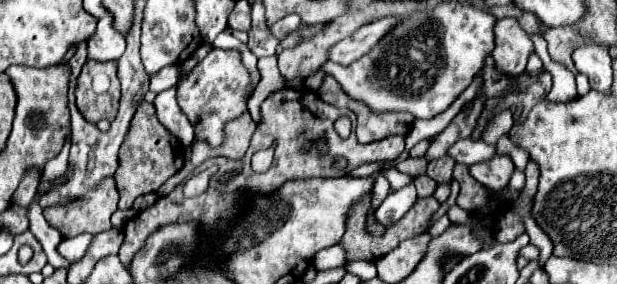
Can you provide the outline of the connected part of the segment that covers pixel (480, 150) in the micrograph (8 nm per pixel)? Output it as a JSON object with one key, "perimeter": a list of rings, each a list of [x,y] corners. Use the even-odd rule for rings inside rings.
{"perimeter":[[[459,140],[449,150],[449,156],[455,158],[455,162],[461,162],[465,166],[471,166],[475,162],[485,162],[495,154],[493,146],[483,140]]]}

